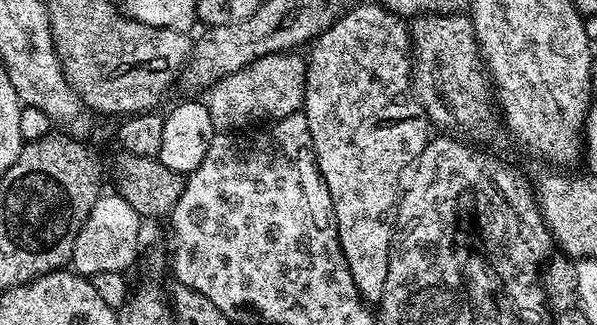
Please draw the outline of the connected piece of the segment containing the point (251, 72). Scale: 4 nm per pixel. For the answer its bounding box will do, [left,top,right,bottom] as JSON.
[204,52,306,134]

